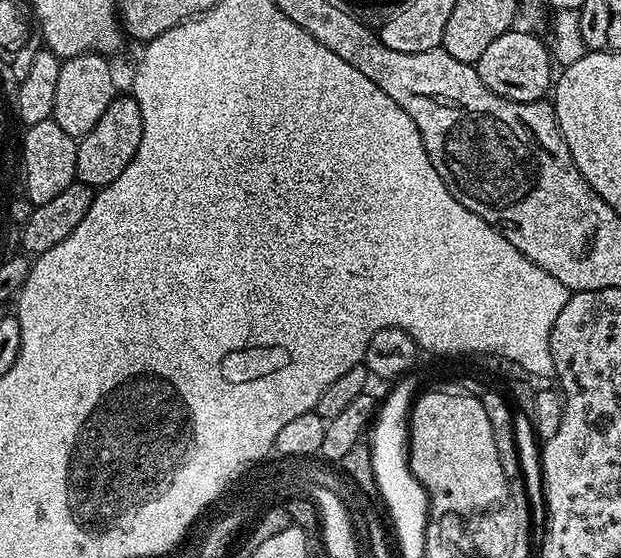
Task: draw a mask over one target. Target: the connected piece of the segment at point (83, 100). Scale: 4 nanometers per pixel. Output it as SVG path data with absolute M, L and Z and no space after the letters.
M89 52L73 58L67 57L60 63L51 121L56 122L58 128L62 128L62 132L66 132L71 138L83 138L90 132L90 128L94 128L94 124L98 124L102 112L110 108L117 90L116 82L112 79L112 66L108 62L111 61L105 55Z

